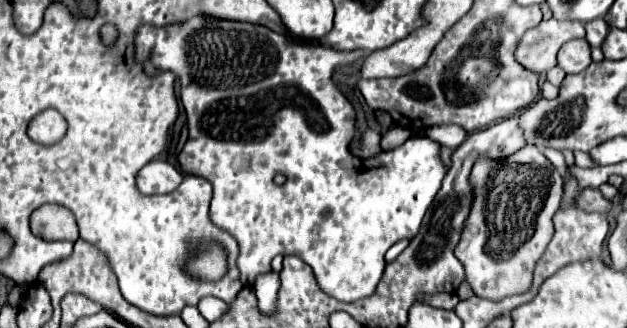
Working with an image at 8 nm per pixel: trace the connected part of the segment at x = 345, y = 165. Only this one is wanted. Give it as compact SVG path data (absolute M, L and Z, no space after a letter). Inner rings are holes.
M196 16L192 20L188 20L186 24L178 24L178 26L166 26L166 28L154 28L154 26L142 26L136 34L136 58L144 64L148 74L154 74L158 70L172 70L178 80L180 80L180 96L182 96L182 104L188 116L188 142L184 144L182 152L178 154L178 162L182 172L192 174L192 176L200 176L206 178L212 186L214 186L214 198L212 198L212 206L210 206L210 220L228 230L230 234L234 234L234 238L238 240L240 246L240 256L238 256L238 268L240 268L240 278L242 284L252 284L256 276L270 272L270 262L274 256L282 254L294 254L298 258L302 258L316 274L316 280L320 284L320 288L342 300L342 302L354 302L360 298L366 298L374 292L374 288L378 286L378 280L382 278L384 272L384 254L386 250L402 240L408 238L412 240L418 234L420 222L428 210L428 206L432 204L436 192L440 190L442 178L446 174L442 162L440 162L440 144L430 140L430 138L408 138L400 148L390 150L390 152L382 152L382 156L376 156L374 160L362 160L358 156L352 156L348 146L354 138L354 108L352 104L346 100L346 96L340 92L340 88L334 84L332 80L332 70L338 65L349 65L366 55L362 50L354 50L343 52L334 50L330 46L322 46L322 44L300 44L294 40L288 40L284 34L272 32L270 28L264 26L256 26L256 24L246 24L246 22L228 22L228 20L214 20L214 18L202 18ZM276 174L284 174L286 182L282 186L274 184L274 176Z

